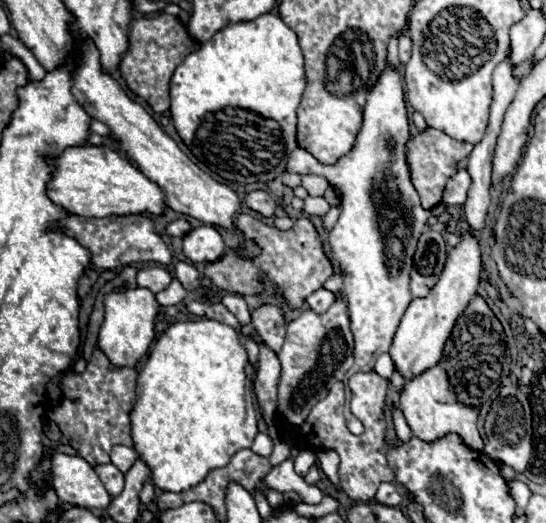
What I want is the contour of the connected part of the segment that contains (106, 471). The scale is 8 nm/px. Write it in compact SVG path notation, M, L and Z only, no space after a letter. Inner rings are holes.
M113 464L95 466L95 472L97 472L97 476L101 478L101 482L105 484L107 492L109 492L111 496L117 496L117 494L123 490L123 486L125 486L125 476L123 476L123 472L119 472L119 468L115 468Z

